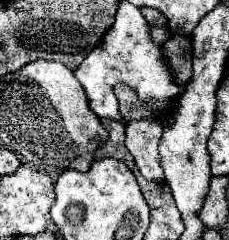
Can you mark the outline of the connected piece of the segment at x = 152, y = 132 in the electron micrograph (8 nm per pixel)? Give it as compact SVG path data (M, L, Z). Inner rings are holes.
M143 119L135 123L127 123L127 139L125 147L135 159L137 169L147 181L163 181L163 169L159 165L159 139L163 133L163 125L157 119Z

